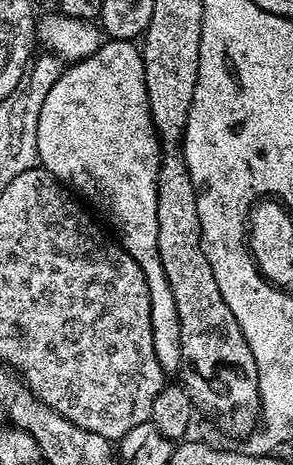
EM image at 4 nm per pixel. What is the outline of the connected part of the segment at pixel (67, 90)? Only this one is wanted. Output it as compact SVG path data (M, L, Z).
M105 40L100 49L80 61L71 62L57 77L38 115L36 134L39 164L61 185L79 194L93 210L96 208L108 220L107 228L109 230L112 228L116 232L114 237L120 248L132 256L138 267L142 267L142 275L150 291L154 355L158 355L158 363L165 374L172 375L180 368L180 328L178 311L174 307L174 291L170 291L170 283L162 271L162 259L158 255L156 184L160 166L160 141L156 137L156 128L150 119L150 103L144 82L144 59L141 50L137 46L135 49L132 45L135 44L131 40Z

